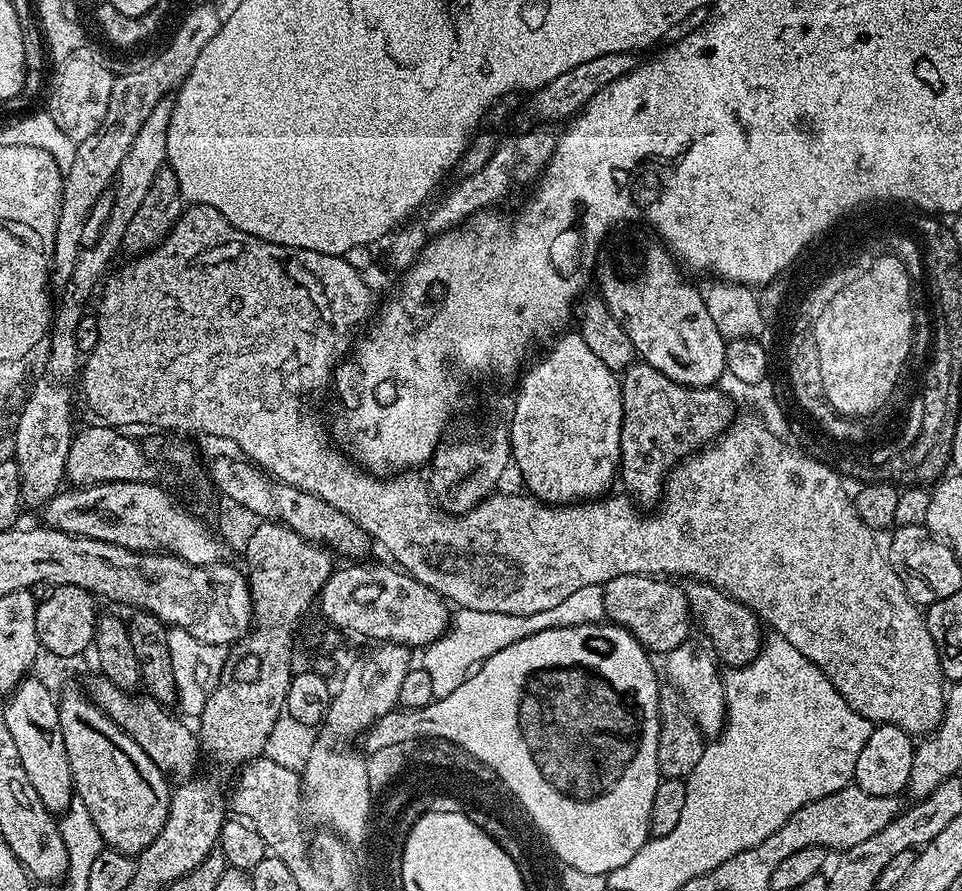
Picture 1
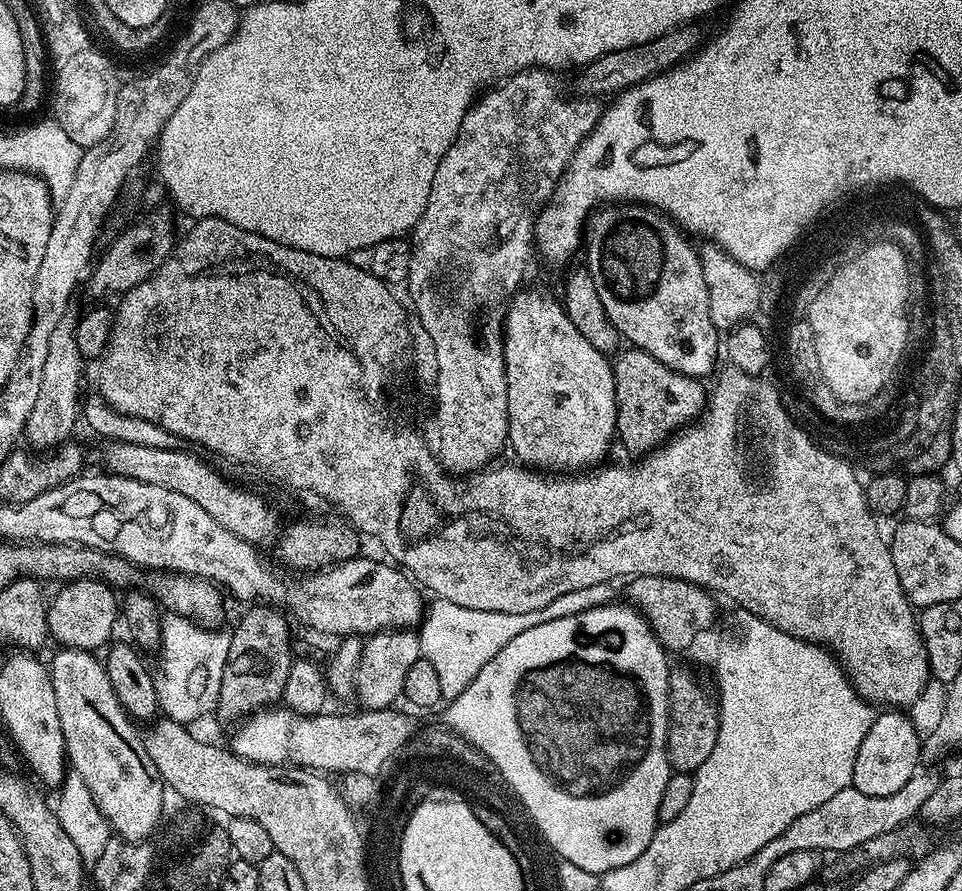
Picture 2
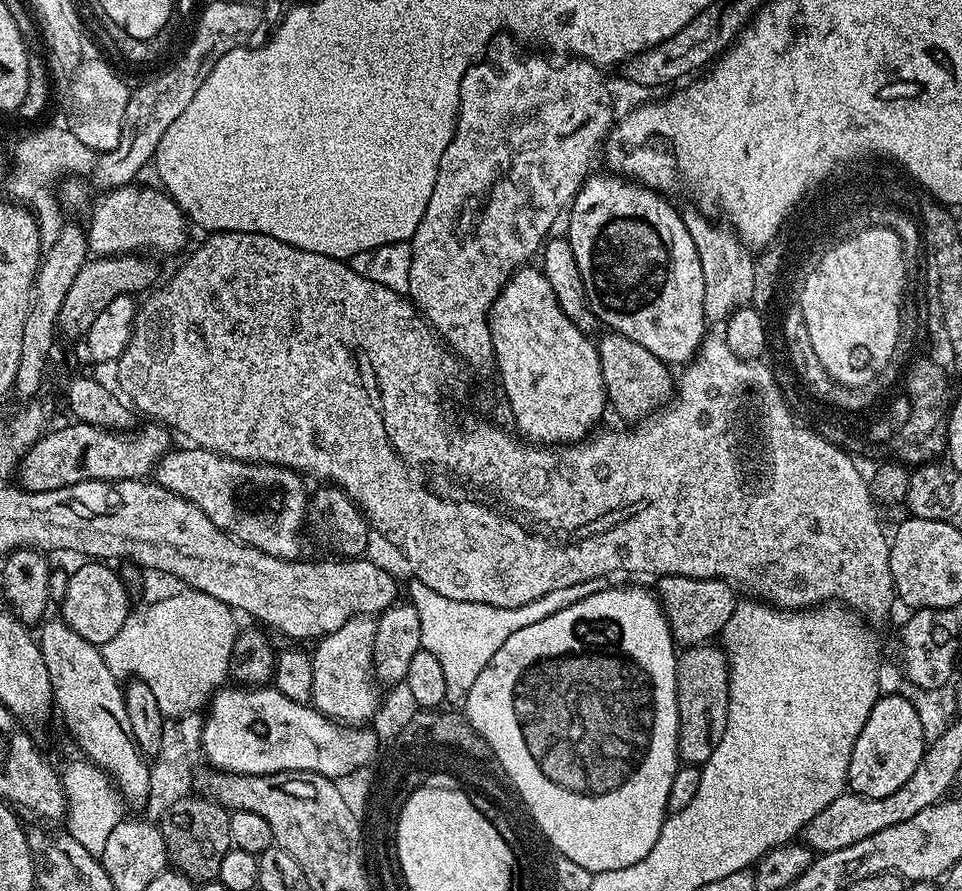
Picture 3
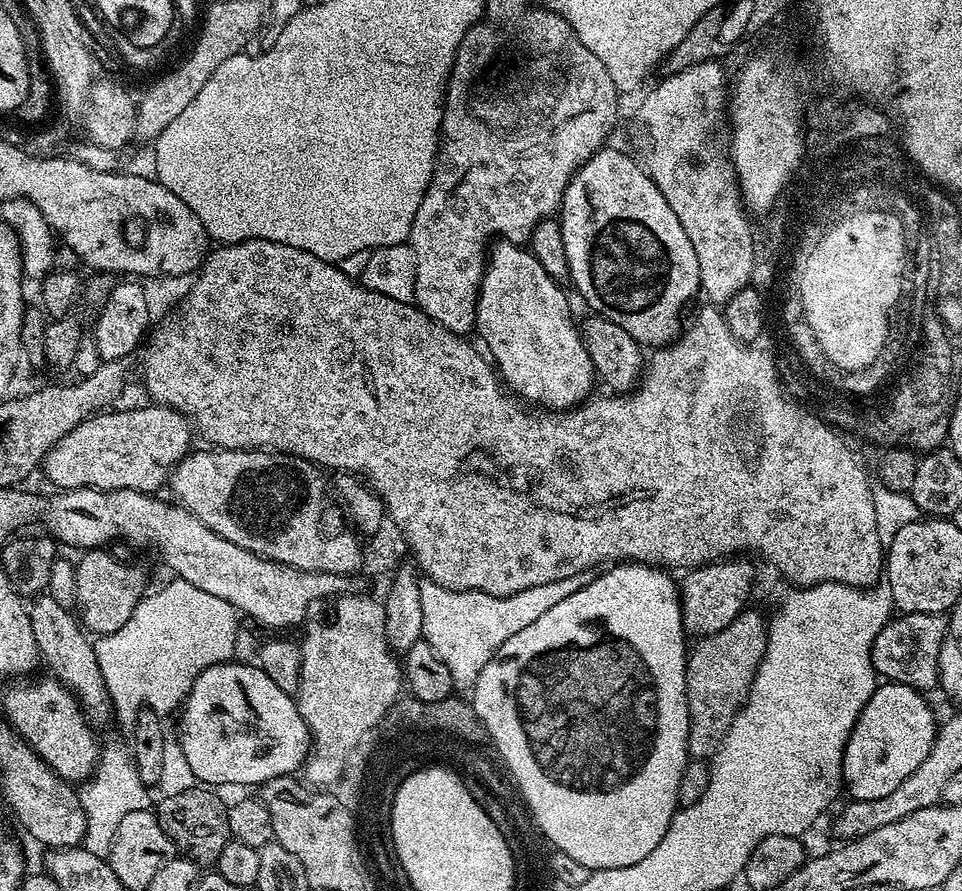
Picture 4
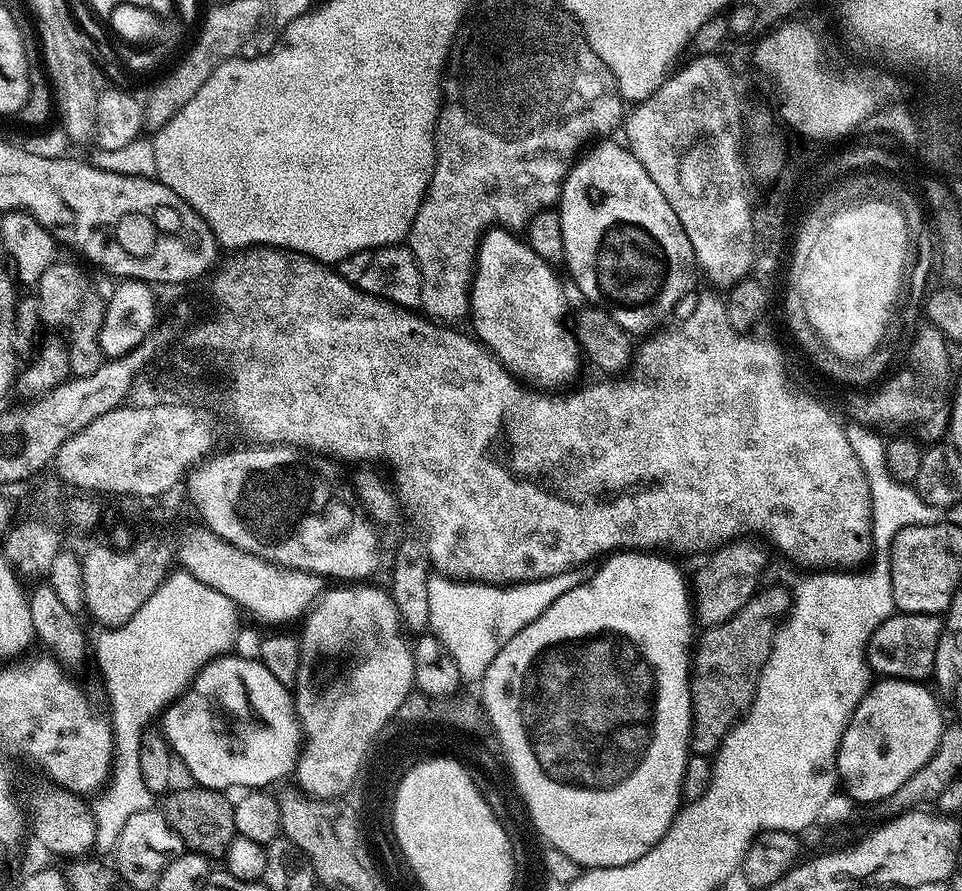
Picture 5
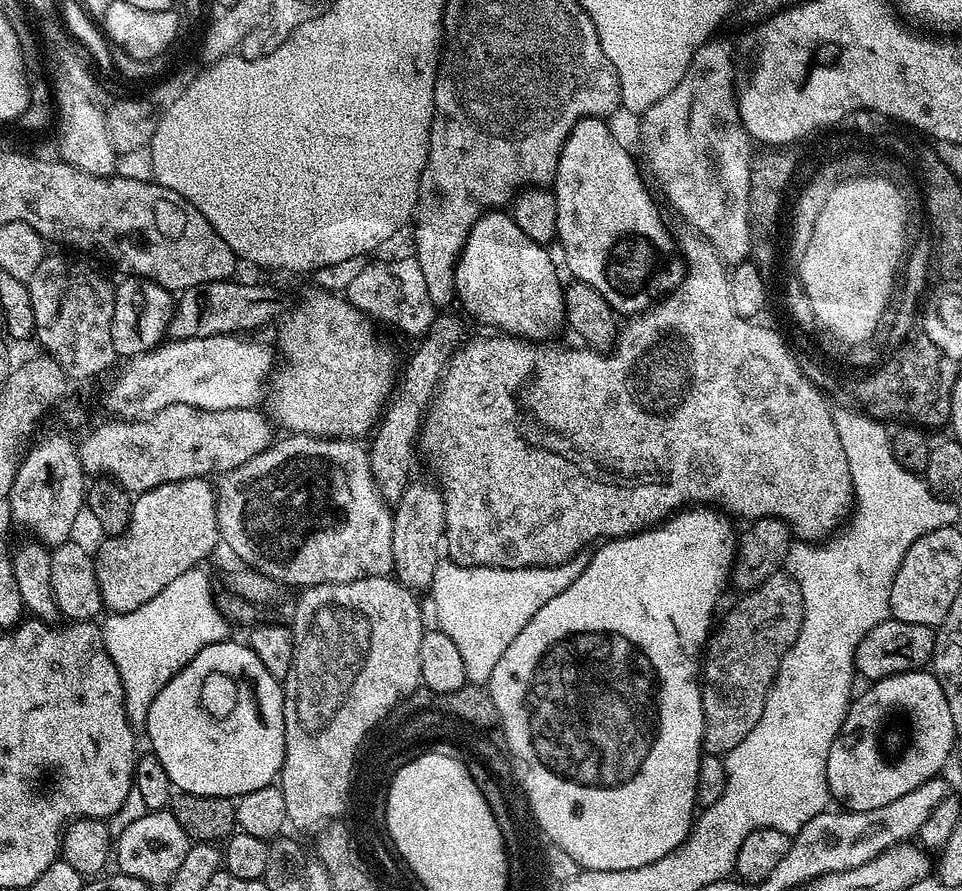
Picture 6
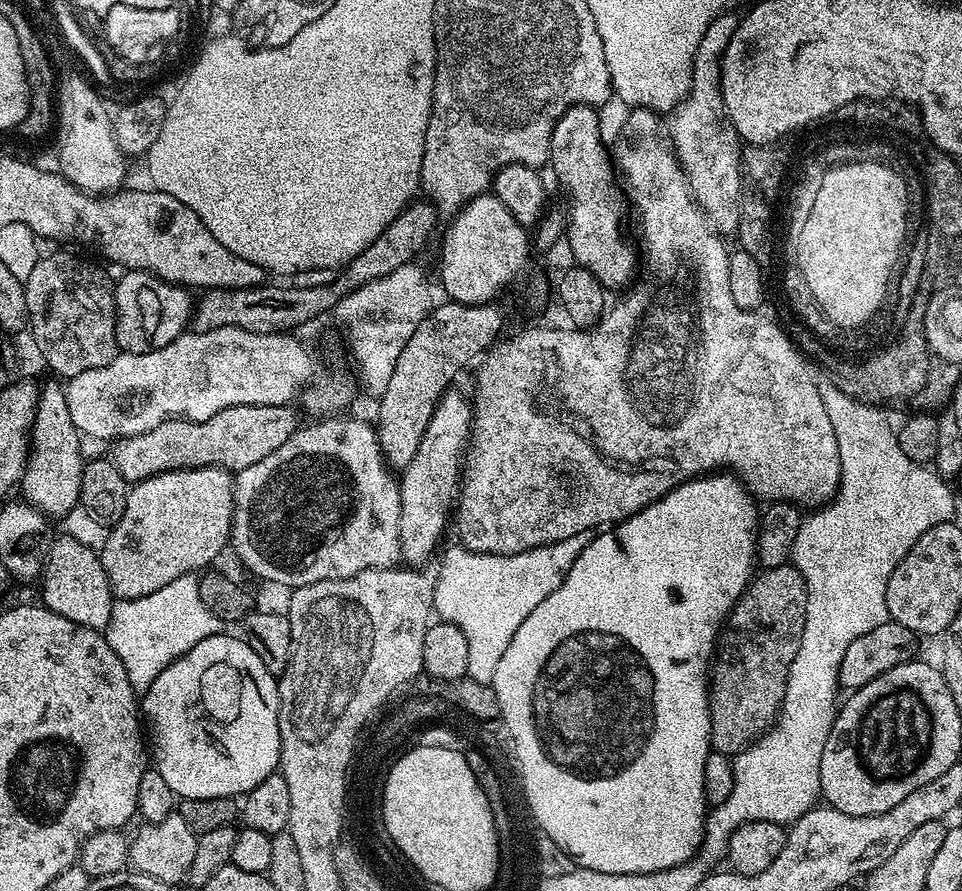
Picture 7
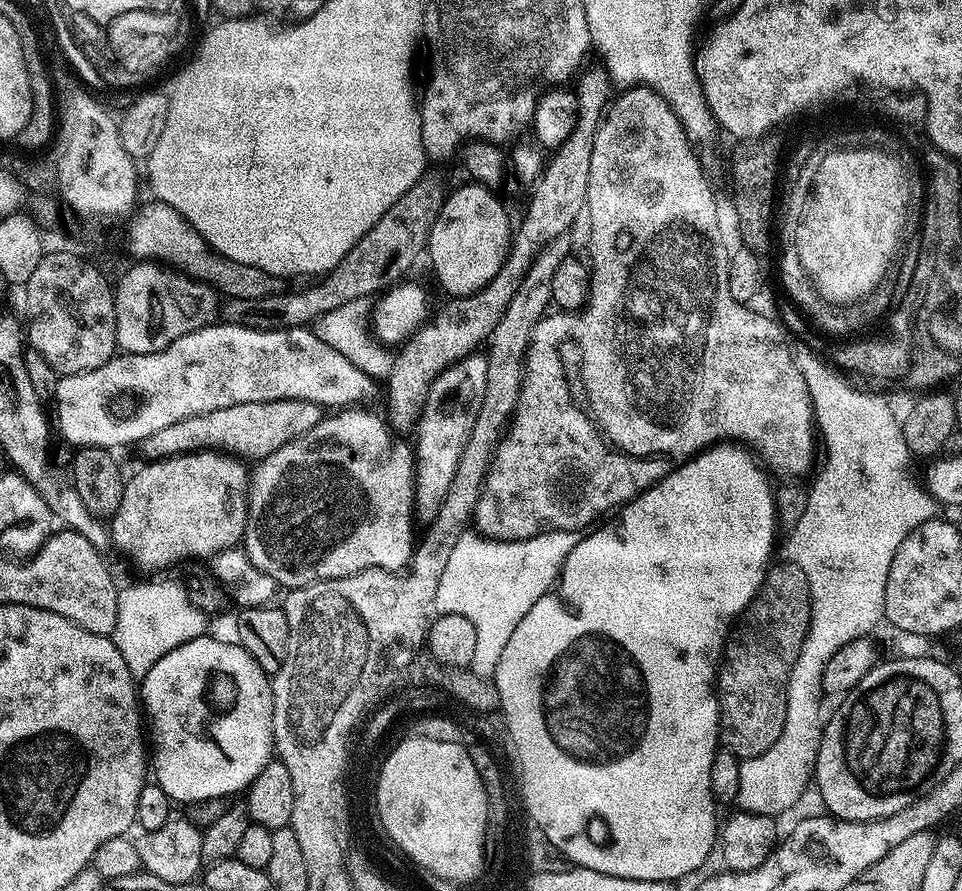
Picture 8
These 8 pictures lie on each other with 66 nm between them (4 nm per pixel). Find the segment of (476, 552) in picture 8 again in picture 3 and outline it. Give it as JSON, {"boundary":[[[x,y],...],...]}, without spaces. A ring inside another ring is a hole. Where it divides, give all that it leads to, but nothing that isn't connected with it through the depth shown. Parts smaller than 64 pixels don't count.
{"boundary":[[[413,579],[411,583],[410,602],[418,610],[418,622],[422,626],[420,647],[423,651],[434,654],[434,658],[438,658],[439,664],[442,665],[442,671],[446,677],[446,701],[448,702],[454,702],[454,700],[463,702],[468,699],[470,686],[474,686],[478,674],[482,674],[482,670],[486,670],[490,658],[494,658],[494,654],[498,654],[498,646],[502,646],[502,642],[506,642],[506,638],[510,638],[510,634],[522,630],[522,626],[531,626],[533,622],[542,622],[542,618],[550,618],[550,614],[558,614],[558,610],[562,610],[574,602],[582,602],[582,598],[602,591],[606,586],[603,579],[587,580],[578,582],[574,586],[565,586],[563,590],[554,590],[534,602],[526,602],[526,606],[503,608],[502,606],[486,606],[482,602],[454,602],[454,598],[446,598],[444,595],[438,594],[438,590],[430,590],[430,586],[426,586],[421,580]]]}

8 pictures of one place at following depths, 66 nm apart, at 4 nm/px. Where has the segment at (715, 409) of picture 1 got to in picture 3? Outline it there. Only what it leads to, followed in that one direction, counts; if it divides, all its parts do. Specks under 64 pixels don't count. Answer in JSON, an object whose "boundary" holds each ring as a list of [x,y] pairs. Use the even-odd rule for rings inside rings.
{"boundary":[[[608,330],[603,333],[605,336],[601,340],[595,341],[598,350],[598,358],[602,362],[602,382],[604,389],[608,392],[608,403],[611,411],[616,411],[622,419],[628,420],[624,422],[639,422],[647,420],[649,416],[660,411],[674,395],[674,376],[671,376],[669,365],[664,364],[658,358],[654,358],[654,354],[650,354],[650,350],[646,350],[646,346],[638,346],[638,342],[630,342],[630,338],[626,338],[622,334]]]}

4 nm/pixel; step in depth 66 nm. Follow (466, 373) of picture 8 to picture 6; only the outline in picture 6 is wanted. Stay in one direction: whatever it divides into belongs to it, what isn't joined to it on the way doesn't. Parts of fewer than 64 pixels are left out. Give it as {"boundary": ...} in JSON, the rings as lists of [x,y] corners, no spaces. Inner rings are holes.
{"boundary":[[[413,479],[402,498],[392,508],[391,575],[402,586],[420,594],[431,589],[434,570],[442,562],[442,541],[446,536],[444,493],[435,483],[423,484]]]}

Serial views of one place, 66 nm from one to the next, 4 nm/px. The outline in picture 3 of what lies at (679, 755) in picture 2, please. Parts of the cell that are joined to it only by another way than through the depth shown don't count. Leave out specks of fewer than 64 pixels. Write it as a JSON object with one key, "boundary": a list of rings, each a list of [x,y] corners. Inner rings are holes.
{"boundary":[[[715,643],[693,644],[685,647],[676,658],[676,697],[680,711],[678,750],[680,759],[688,766],[703,766],[718,750],[726,730],[730,690],[728,666],[730,657],[723,647]]]}

